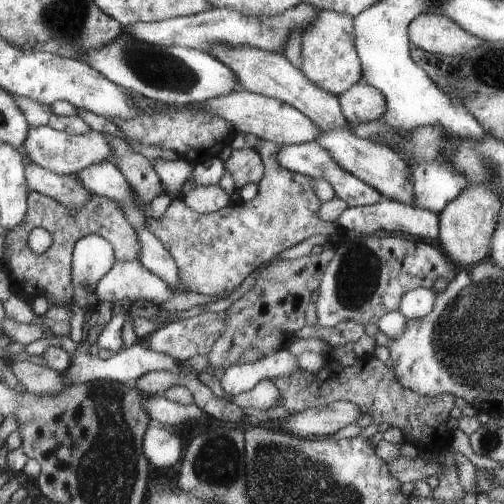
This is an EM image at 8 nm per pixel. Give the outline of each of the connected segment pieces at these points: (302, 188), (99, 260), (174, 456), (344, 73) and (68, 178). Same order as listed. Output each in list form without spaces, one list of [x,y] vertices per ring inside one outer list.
[[[259,140],[259,144],[255,146],[262,160],[263,176],[257,183],[257,194],[251,200],[232,201],[232,206],[202,215],[185,206],[181,198],[174,198],[170,199],[163,215],[154,218],[159,220],[149,220],[151,232],[163,232],[163,248],[175,261],[177,276],[181,278],[179,282],[185,288],[189,288],[189,291],[226,297],[233,290],[241,287],[245,276],[261,264],[269,262],[271,258],[275,258],[277,254],[281,254],[310,236],[333,236],[332,234],[341,230],[335,222],[330,223],[315,216],[320,202],[314,194],[313,179],[281,168],[275,158],[279,148],[281,145],[265,140]]]
[[[90,234],[77,240],[71,258],[72,301],[77,306],[87,306],[83,288],[89,286],[95,290],[97,282],[109,272],[114,262],[113,248],[101,236]]]
[[[149,426],[144,434],[141,446],[143,456],[153,468],[167,469],[182,458],[185,441],[177,434],[164,430],[161,426]]]
[[[319,10],[311,24],[301,32],[301,72],[309,82],[333,96],[345,92],[361,81],[361,65],[353,42],[353,20],[349,14],[333,10]]]
[[[33,163],[24,166],[23,176],[28,191],[52,198],[65,208],[81,208],[92,194],[72,174],[53,174]]]

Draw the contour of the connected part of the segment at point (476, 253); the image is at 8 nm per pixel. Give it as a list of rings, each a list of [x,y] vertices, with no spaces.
[[[468,184],[438,213],[439,228],[435,243],[458,269],[488,258],[490,237],[499,219],[502,202],[485,184]]]

